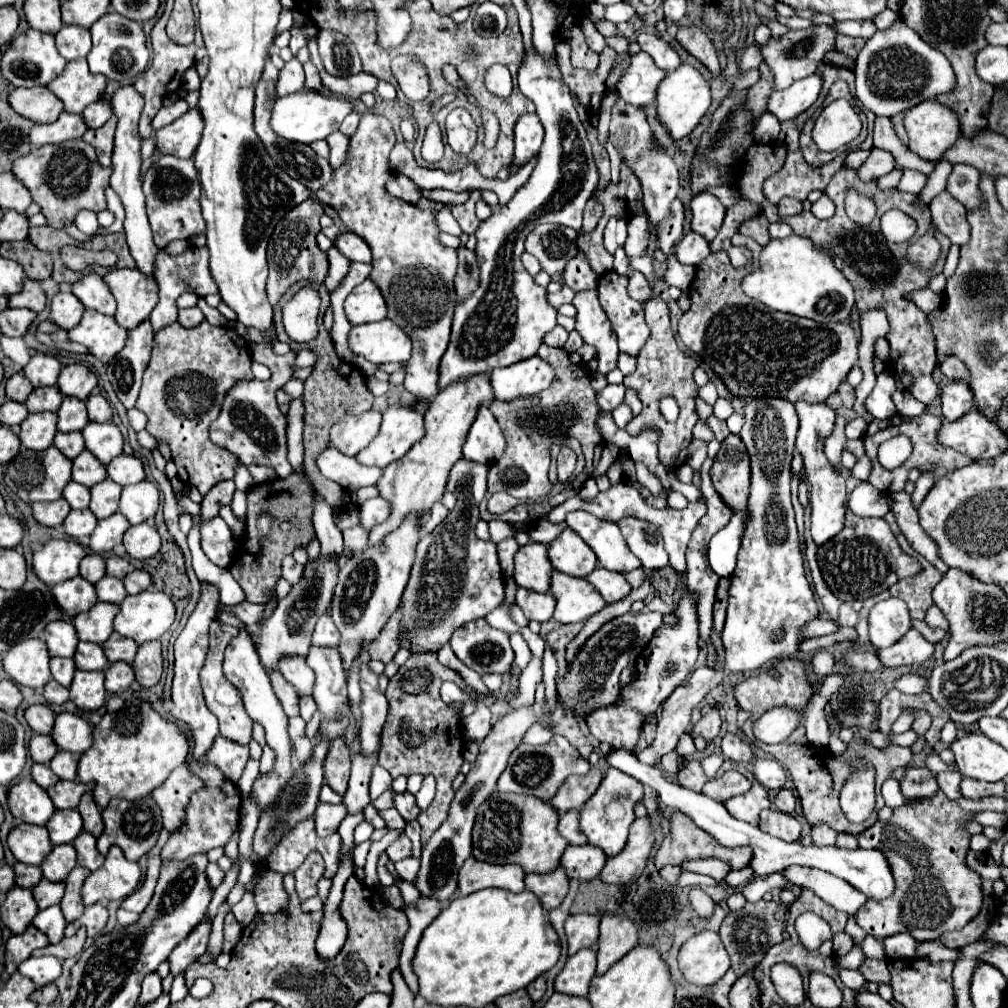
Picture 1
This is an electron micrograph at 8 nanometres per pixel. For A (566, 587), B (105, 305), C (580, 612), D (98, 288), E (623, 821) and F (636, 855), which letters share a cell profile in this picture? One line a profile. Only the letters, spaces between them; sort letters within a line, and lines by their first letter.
A C
B D
E
F

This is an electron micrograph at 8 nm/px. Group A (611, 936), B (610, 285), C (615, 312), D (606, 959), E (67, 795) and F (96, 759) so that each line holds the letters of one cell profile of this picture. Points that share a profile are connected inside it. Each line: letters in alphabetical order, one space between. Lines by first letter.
A D
B C
E
F

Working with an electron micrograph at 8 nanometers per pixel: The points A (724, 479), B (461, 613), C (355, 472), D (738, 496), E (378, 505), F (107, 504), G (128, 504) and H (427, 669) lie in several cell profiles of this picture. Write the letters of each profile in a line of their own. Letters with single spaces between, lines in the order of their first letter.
A D
B
C
E
F
G
H

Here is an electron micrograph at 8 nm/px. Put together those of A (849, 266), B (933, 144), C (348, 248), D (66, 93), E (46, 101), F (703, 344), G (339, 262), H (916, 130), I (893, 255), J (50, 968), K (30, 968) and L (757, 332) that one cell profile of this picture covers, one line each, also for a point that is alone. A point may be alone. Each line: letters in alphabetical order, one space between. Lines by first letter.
A I
B H
C
D
E
F L
G
J K

